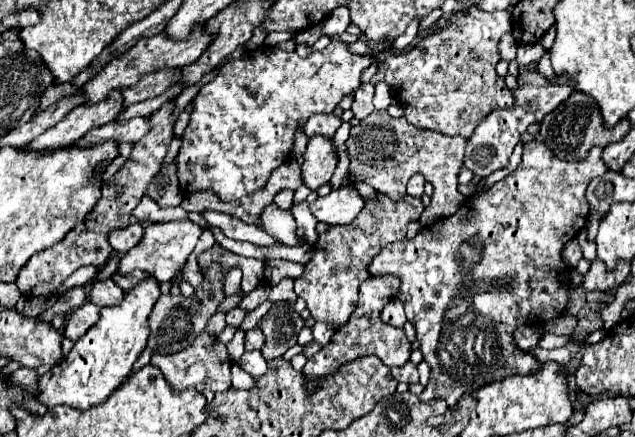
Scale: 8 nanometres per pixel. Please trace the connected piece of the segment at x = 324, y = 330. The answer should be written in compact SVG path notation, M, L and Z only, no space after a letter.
M316 322L314 328L312 328L312 332L314 332L314 340L324 346L332 338L332 334L336 332L336 328L332 324L328 324L328 322Z

